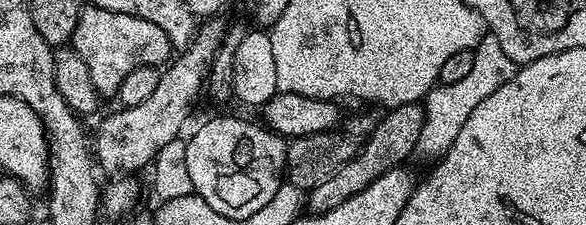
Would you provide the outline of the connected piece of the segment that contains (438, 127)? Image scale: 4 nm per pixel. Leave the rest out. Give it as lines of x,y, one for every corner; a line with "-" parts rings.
487,35
478,48
474,50
474,66
464,79
457,83
447,85
438,83
426,94
424,98
424,131
420,131
420,143
416,150
417,156
441,158
454,147
456,135
464,131
464,127
469,125
471,117
477,114
480,103
488,99
508,79
512,79
516,72
516,66
512,59
504,52
504,47
500,47
500,39
493,35

